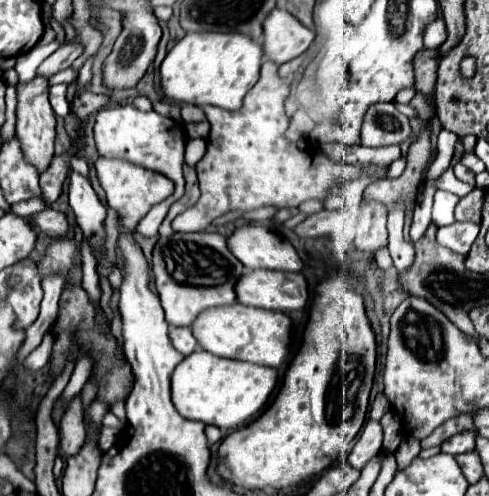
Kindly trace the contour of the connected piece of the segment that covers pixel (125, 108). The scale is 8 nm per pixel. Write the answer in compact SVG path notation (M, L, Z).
M113 105L113 107L103 107L97 115L95 115L95 145L101 157L109 157L109 159L123 159L135 165L141 165L145 169L153 169L161 175L165 175L167 179L171 179L175 183L175 193L173 197L169 197L167 201L161 203L161 207L153 207L145 219L139 223L137 231L143 233L145 237L155 237L159 233L159 227L169 211L169 207L183 197L185 191L185 179L183 179L183 149L185 149L186 140L183 137L183 125L157 115L153 111L143 113L139 109L135 109L133 105Z

